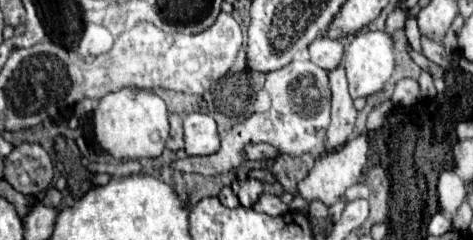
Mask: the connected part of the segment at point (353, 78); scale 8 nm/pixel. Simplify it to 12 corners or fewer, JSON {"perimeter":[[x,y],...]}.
{"perimeter":[[361,32],[345,50],[349,94],[367,98],[395,68],[385,32]]}

